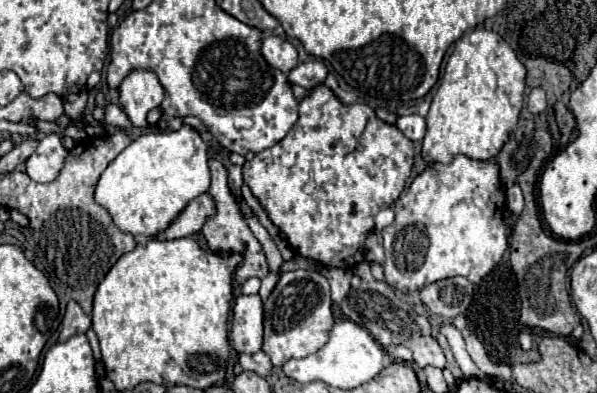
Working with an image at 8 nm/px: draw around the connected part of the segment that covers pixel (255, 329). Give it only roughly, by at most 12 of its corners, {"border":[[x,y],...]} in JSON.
{"border":[[238,296],[230,342],[238,354],[262,348],[262,300]]}

